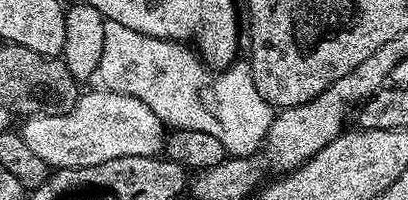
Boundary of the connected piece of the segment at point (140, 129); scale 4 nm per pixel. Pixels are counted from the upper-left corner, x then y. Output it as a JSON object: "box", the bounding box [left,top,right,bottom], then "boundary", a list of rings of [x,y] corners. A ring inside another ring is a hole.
{"box":[20,88,168,170],"boundary":[[[97,88],[91,94],[83,93],[72,109],[64,114],[32,114],[25,119],[20,127],[24,144],[32,148],[40,160],[46,162],[47,167],[59,170],[75,170],[78,166],[95,166],[104,164],[108,160],[117,160],[120,156],[158,156],[163,153],[168,137],[167,127],[136,96],[124,96],[120,92],[112,92],[105,88]]]}

